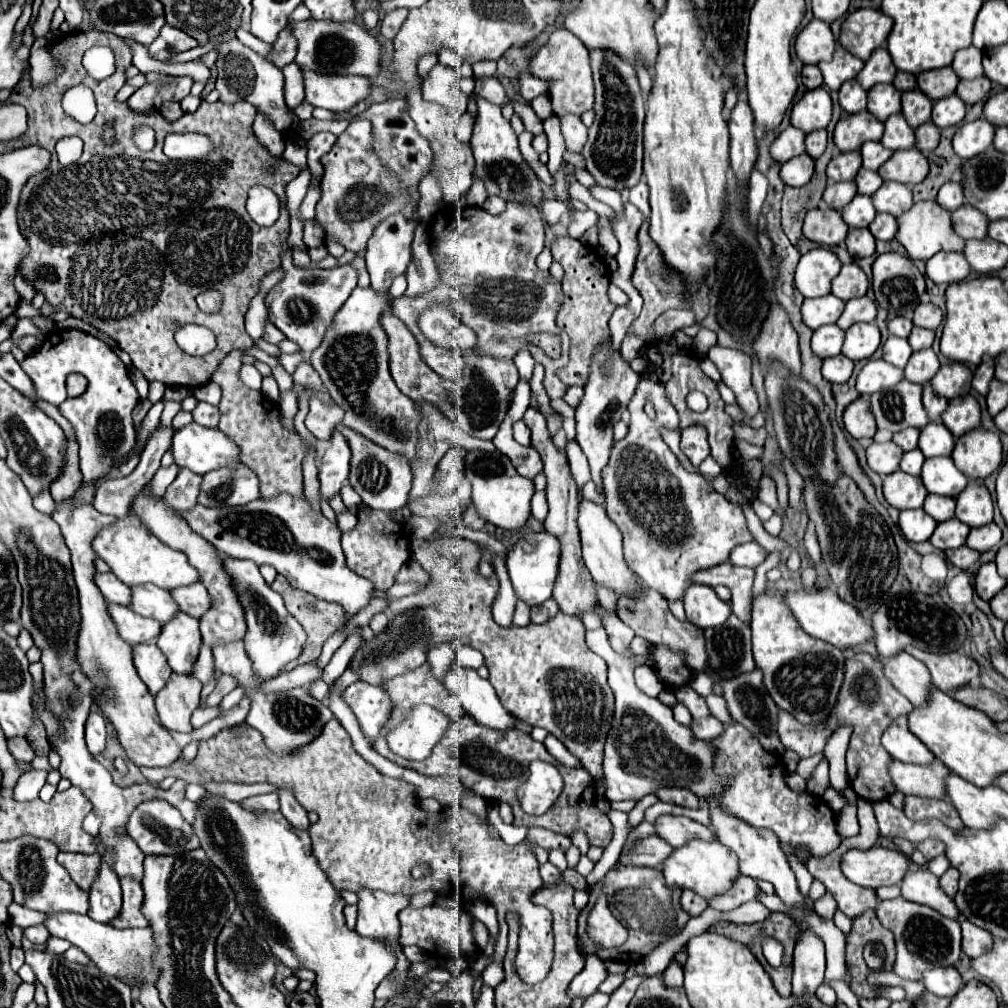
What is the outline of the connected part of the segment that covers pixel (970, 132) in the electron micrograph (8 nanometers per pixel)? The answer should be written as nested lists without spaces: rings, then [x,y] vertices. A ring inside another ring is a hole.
[[[983,118],[967,122],[955,132],[953,150],[957,152],[959,158],[965,158],[965,160],[973,158],[985,152],[993,144],[993,132],[995,128]]]

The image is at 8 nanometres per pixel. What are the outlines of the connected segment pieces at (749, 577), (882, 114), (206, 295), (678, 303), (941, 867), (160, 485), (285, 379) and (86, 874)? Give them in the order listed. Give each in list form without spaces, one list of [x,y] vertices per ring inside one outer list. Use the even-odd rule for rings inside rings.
[[[723,562],[713,568],[699,570],[691,576],[695,584],[705,584],[705,586],[727,586],[733,592],[733,598],[737,598],[737,608],[733,608],[733,614],[739,616],[743,622],[751,622],[751,586],[753,586],[753,576],[755,572],[751,568],[739,568],[729,562]]]
[[[877,84],[869,90],[867,110],[881,122],[885,122],[891,114],[901,112],[901,92],[893,88],[893,84]]]
[[[207,290],[203,294],[197,296],[197,306],[203,310],[203,312],[219,312],[219,306],[221,306],[221,294],[217,290]]]
[[[645,222],[645,224],[641,226],[641,230],[639,230],[639,246],[641,246],[641,252],[639,252],[639,256],[637,256],[637,264],[635,264],[635,272],[633,272],[633,286],[639,290],[641,298],[643,298],[643,310],[641,310],[639,318],[629,326],[629,332],[635,332],[635,334],[647,338],[647,346],[653,348],[653,350],[659,350],[659,342],[657,342],[657,338],[655,338],[655,334],[653,334],[653,328],[651,328],[653,320],[655,320],[659,314],[663,314],[665,310],[669,310],[669,308],[689,308],[689,310],[693,310],[693,312],[697,314],[699,320],[703,320],[703,318],[707,316],[707,312],[709,312],[707,286],[703,286],[693,298],[689,298],[689,300],[685,298],[683,282],[681,282],[681,278],[679,278],[673,270],[669,270],[669,268],[663,264],[661,252],[659,252],[659,248],[657,248],[657,244],[653,244],[653,240],[651,240],[651,236],[649,236],[649,232],[647,232],[647,222]]]
[[[943,854],[937,856],[937,858],[933,858],[933,860],[929,862],[929,870],[931,870],[935,876],[943,876],[949,866],[951,866],[951,864],[949,864],[947,856],[943,856]]]
[[[171,464],[171,466],[167,466],[167,468],[161,466],[161,468],[157,470],[157,474],[155,474],[153,480],[151,480],[151,490],[153,490],[155,496],[163,498],[167,486],[169,486],[169,484],[175,480],[175,476],[177,476],[177,470],[179,470],[177,464]]]
[[[265,354],[265,358],[261,358],[261,362],[267,362],[267,364],[271,366],[271,370],[273,370],[273,378],[275,378],[277,384],[279,384],[279,390],[287,390],[287,388],[291,388],[291,384],[293,384],[291,374],[287,374],[287,372],[283,370],[283,366],[279,364],[279,358]]]
[[[59,852],[57,862],[63,864],[63,868],[71,874],[73,882],[81,888],[81,890],[89,890],[95,876],[97,876],[97,868],[101,864],[101,856],[99,854],[69,854],[69,852]]]

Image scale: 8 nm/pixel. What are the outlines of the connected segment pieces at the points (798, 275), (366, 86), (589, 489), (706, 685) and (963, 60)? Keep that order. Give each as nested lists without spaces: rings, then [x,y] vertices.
[[[815,248],[801,256],[795,270],[795,286],[805,298],[819,298],[831,292],[831,280],[839,274],[841,262],[827,248]]]
[[[303,72],[305,100],[331,112],[343,112],[357,106],[371,94],[371,80],[363,76],[321,76]]]
[[[587,482],[585,484],[585,488],[583,488],[583,496],[585,496],[585,500],[589,500],[589,502],[595,502],[595,504],[605,504],[605,498],[603,498],[603,494],[599,494],[599,490],[595,488],[595,484],[593,482]]]
[[[704,673],[697,674],[691,680],[690,686],[703,697],[707,697],[713,690],[713,683],[711,679]]]
[[[969,46],[955,54],[951,68],[957,72],[959,78],[981,78],[983,74],[981,58],[983,58],[983,52],[977,50],[975,46]]]

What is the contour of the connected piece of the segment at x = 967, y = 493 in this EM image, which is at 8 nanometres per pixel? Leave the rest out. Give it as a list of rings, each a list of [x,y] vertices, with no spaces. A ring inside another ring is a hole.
[[[971,480],[961,496],[957,496],[957,520],[969,528],[979,528],[993,522],[993,500],[983,482]]]

